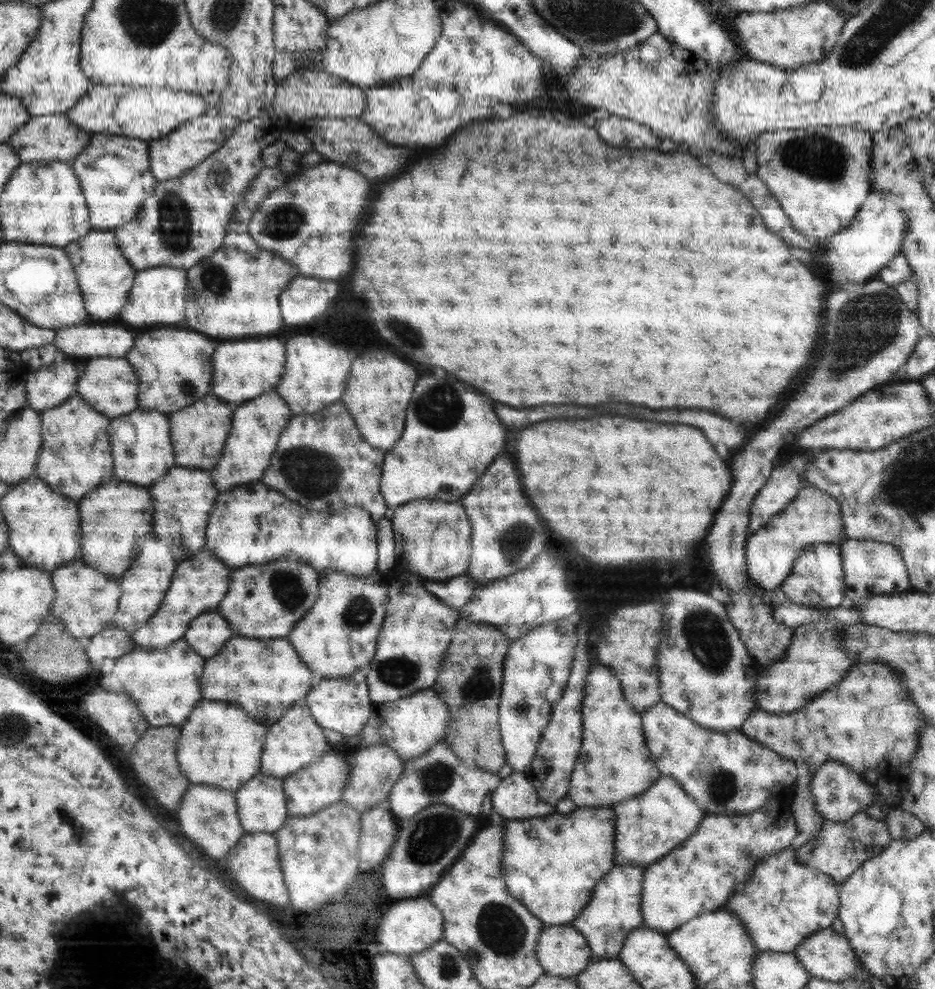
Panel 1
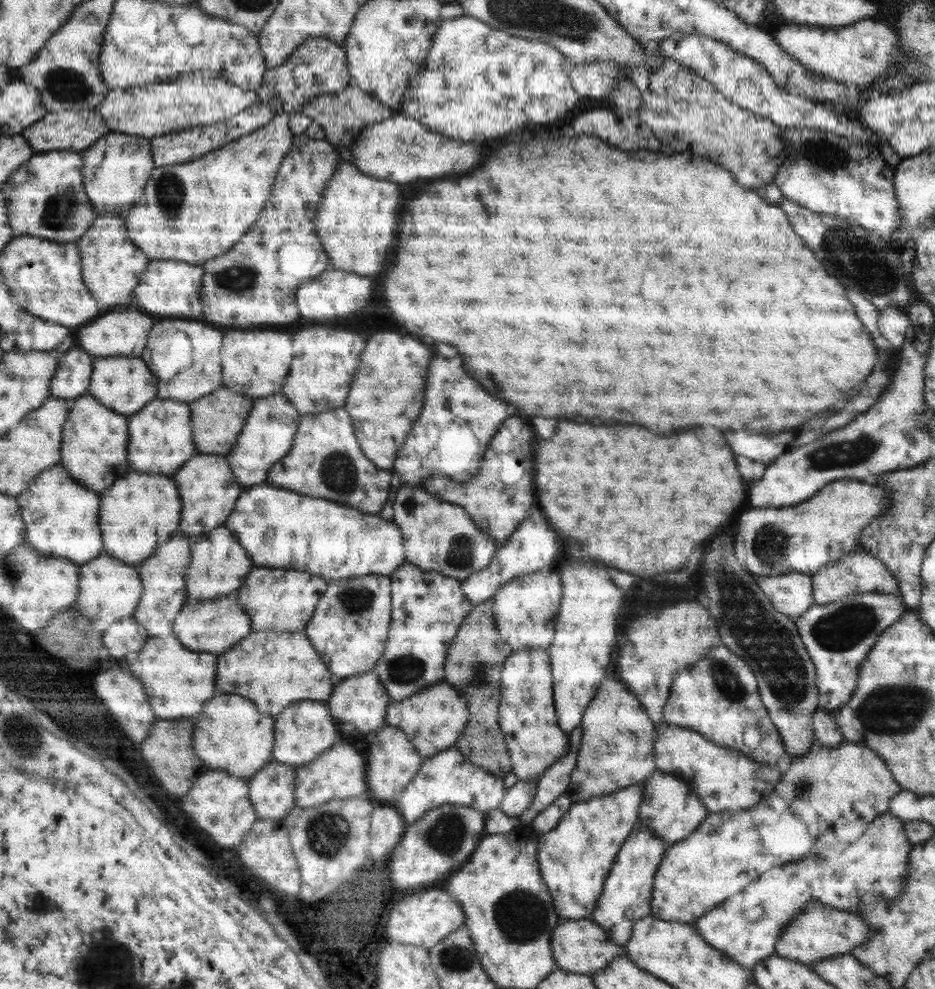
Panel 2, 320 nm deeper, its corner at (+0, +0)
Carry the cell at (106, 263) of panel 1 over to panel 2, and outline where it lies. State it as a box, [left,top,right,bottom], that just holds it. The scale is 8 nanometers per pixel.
[74,211,148,307]

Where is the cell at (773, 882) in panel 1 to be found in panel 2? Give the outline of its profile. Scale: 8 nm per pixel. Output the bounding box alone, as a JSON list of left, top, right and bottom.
[774,900,870,967]

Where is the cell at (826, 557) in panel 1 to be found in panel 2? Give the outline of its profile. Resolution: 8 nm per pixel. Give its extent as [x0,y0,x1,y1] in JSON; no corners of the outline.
[752,571,812,624]

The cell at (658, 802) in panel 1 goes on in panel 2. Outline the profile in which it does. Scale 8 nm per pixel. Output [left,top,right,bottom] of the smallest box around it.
[637,768,707,846]

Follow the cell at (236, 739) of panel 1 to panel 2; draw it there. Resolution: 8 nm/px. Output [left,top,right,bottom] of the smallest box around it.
[193,694,273,780]

